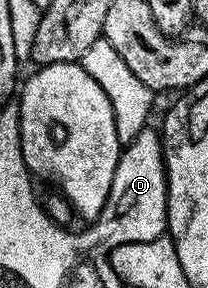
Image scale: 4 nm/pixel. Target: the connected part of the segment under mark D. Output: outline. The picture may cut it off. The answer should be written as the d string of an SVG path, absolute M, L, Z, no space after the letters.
M146 126L141 129L135 140L129 142L121 152L119 164L116 165L115 177L112 180L111 190L108 198L100 210L100 216L92 219L92 222L85 230L72 232L70 229L63 229L63 240L71 249L73 254L79 257L86 257L88 261L105 258L111 251L123 244L147 243L148 240L155 240L162 237L168 229L168 169L165 146L162 135Z

